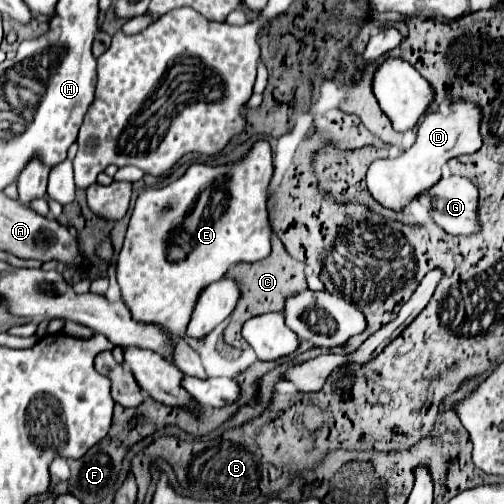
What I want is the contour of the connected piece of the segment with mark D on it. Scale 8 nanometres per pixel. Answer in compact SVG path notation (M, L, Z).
M448 96L448 114L442 110L426 112L422 122L418 124L418 136L410 150L402 152L396 158L376 160L370 164L368 170L368 190L372 196L386 208L400 210L402 198L416 198L418 194L426 192L440 180L440 168L452 158L462 154L474 154L482 148L482 136L480 136L480 122L482 122L482 110L478 104Z

